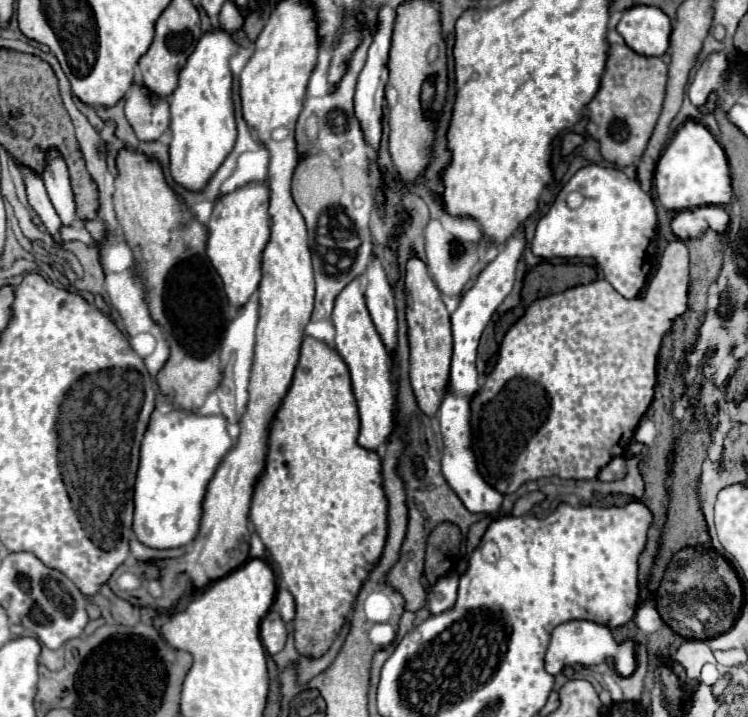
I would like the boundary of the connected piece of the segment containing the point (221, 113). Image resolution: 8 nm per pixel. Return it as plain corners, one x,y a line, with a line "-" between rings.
212,28
202,34
196,50
188,56
180,70
180,84
170,94
172,112
172,142
170,142
170,172
172,178
190,188
202,190
236,142
236,118
232,102
232,72
230,56
238,52
238,44
230,32

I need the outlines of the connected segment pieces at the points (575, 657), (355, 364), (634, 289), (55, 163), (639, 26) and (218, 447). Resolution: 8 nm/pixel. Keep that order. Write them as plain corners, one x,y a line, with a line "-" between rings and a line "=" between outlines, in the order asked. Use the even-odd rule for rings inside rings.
572,620
554,628
552,638
550,638
550,646
546,652
546,672
558,674
564,666
570,666
570,664
582,664
582,666
602,664
608,656
614,660
618,674
630,676
636,670
634,642
632,640
616,644
608,626
602,626
602,624
592,621
-
584,630
588,630
588,632
584,632
=
360,278
352,280
334,300
332,322
336,328
336,350
350,368
352,388
360,412
360,436
358,444
368,450
378,450
380,444
386,444
394,428
394,406
396,394
390,376
390,354
368,314
364,294
360,292
=
592,164
580,168
566,182
566,186
560,190
554,204
550,206
548,214
538,222
532,240
532,252
546,260
594,258
602,268
604,278
624,298
634,298
646,284
646,270
650,270
648,252
650,242
656,238
656,228
656,206
650,194
646,194
640,184
630,180
622,170
-
570,192
580,192
584,196
584,202
576,210
566,206
566,196
=
56,150
48,152
48,166
46,166
44,174
42,174
42,180
44,180
50,202
56,208
62,224
64,226
74,224
74,220
76,220
74,194
72,194
72,188
70,188
66,162
=
634,6
626,10
616,30
634,52
644,56
662,56
670,46
670,18
656,6
=
180,408
168,414
160,410
152,412
140,446
140,464
134,482
132,530
142,544
150,548
180,548
196,538
208,482
234,446
226,424
222,414
200,416
190,412
180,418

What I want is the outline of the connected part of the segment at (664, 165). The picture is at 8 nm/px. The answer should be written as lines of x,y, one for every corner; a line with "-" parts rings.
688,120
684,126
678,128
676,136
664,150
658,160
656,172
656,190
658,202
672,212
690,210
696,206
710,206
730,204
732,186
730,186
730,170
728,160
722,146
714,140
706,126

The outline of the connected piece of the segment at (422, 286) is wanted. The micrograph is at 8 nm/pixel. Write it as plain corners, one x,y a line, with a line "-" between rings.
412,256
406,264
406,320
410,338
410,382
424,414
434,416
448,386
452,330
450,314
442,302
442,294
434,286
426,264
416,256

